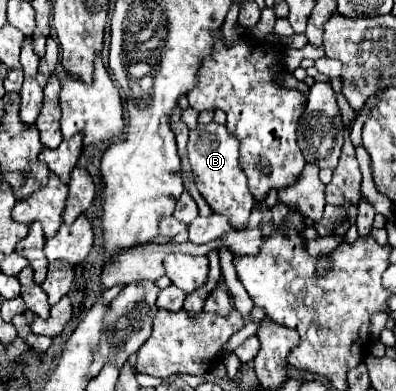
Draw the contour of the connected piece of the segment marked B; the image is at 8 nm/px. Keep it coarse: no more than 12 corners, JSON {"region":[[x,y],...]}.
{"region":[[214,121],[188,137],[194,183],[242,229],[256,201],[238,139]]}

